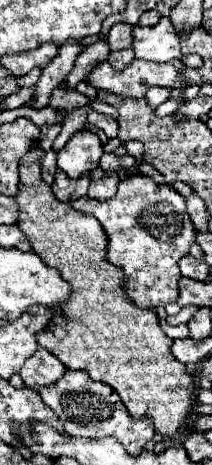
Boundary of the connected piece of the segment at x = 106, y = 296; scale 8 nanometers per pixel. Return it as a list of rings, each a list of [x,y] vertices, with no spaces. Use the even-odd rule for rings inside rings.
[[[32,145],[28,153],[20,159],[20,183],[18,183],[18,221],[16,225],[20,231],[26,235],[30,241],[32,251],[48,265],[60,271],[60,277],[72,285],[72,293],[68,301],[58,305],[60,315],[54,315],[50,319],[50,325],[38,333],[36,341],[38,345],[50,349],[68,369],[82,369],[88,371],[88,375],[94,381],[108,383],[116,389],[120,399],[124,401],[126,409],[134,419],[140,417],[150,417],[154,421],[156,431],[160,431],[164,437],[172,437],[178,433],[178,429],[184,425],[184,419],[190,415],[192,407],[196,405],[194,401],[194,375],[188,375],[186,367],[170,355],[170,343],[160,329],[158,315],[148,309],[134,307],[128,299],[126,293],[122,291],[122,271],[118,267],[106,263],[106,233],[100,227],[100,223],[86,215],[76,211],[72,205],[60,203],[54,199],[52,189],[48,183],[42,181],[40,177],[40,161],[44,157],[44,149],[40,145]]]

